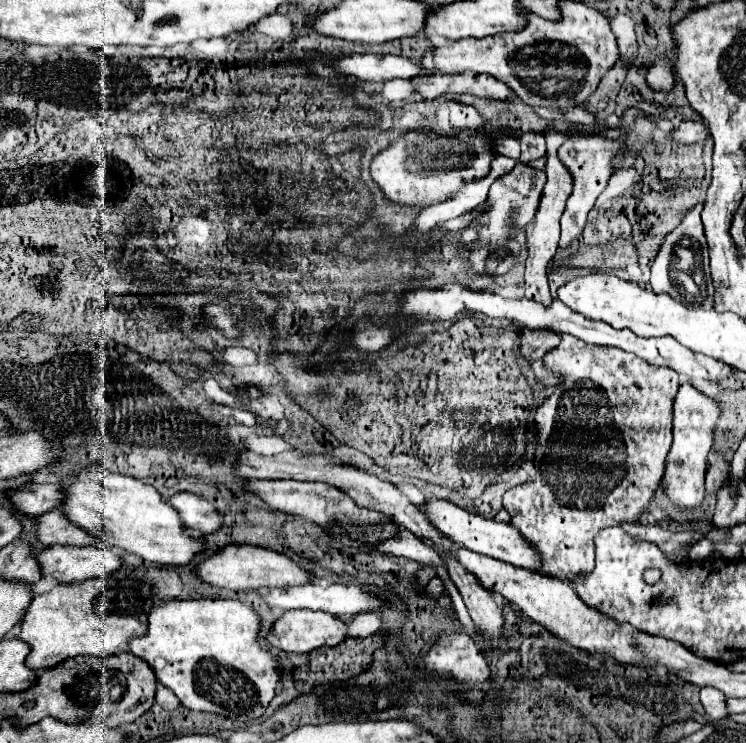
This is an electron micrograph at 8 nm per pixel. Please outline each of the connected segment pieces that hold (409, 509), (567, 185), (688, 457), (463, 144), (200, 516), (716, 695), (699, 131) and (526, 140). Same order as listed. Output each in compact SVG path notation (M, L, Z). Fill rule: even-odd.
M246 448L238 454L236 470L240 476L248 476L248 478L296 478L296 480L320 480L320 482L334 484L334 486L342 488L346 494L350 494L354 500L358 500L358 504L362 508L372 508L372 510L378 510L382 514L388 514L396 524L404 524L410 532L416 532L416 536L422 538L426 544L438 546L440 552L444 548L454 546L450 540L444 540L444 536L440 536L440 532L434 526L430 526L430 522L420 514L418 506L412 504L406 496L402 496L390 482L380 480L380 478L366 474L366 472L354 470L350 466L342 466L342 462L336 458L324 458L320 454L300 456L298 450L284 450L284 452L274 454L274 456L264 456L264 454L256 454L256 452Z
M554 148L548 150L548 162L546 162L544 170L546 170L548 182L546 182L542 198L540 198L540 208L538 208L538 214L536 214L536 220L534 220L532 234L528 236L528 258L526 258L524 280L526 280L526 298L532 298L532 300L548 306L552 302L552 296L550 296L550 290L548 290L546 268L548 268L548 262L554 258L556 250L558 250L558 238L560 238L560 224L558 222L560 222L560 216L564 212L564 204L566 204L568 196L572 194L572 174L558 160Z
M690 384L682 386L674 400L674 442L668 452L666 470L662 478L662 490L678 510L694 510L704 502L704 474L706 474L706 454L714 440L714 426L722 416L718 402L692 388Z
M488 122L480 130L462 128L454 136L410 130L396 136L396 140L388 148L374 156L370 174L390 202L422 208L446 202L454 198L462 190L462 186L488 176L490 164L498 156L494 136L514 136L514 130L494 128Z
M178 492L168 502L172 502L176 512L184 520L186 528L190 528L190 530L198 528L198 532L202 532L202 534L214 534L222 524L216 508L210 502L194 496L194 494Z
M702 688L700 690L700 700L708 712L708 716L712 716L714 720L720 720L720 718L726 718L728 710L726 710L726 696L714 688Z
M680 122L674 132L670 134L670 140L678 142L678 144L694 144L696 142L704 142L706 138L706 126L700 122Z
M526 132L522 136L522 162L532 162L546 154L546 140L540 132Z

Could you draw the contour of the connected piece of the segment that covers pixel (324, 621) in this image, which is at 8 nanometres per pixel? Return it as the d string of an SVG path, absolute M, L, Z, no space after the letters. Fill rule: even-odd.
M286 610L282 616L272 624L270 632L266 634L266 644L284 652L298 652L306 654L322 646L336 646L346 638L346 624L332 614L314 612L314 610Z

